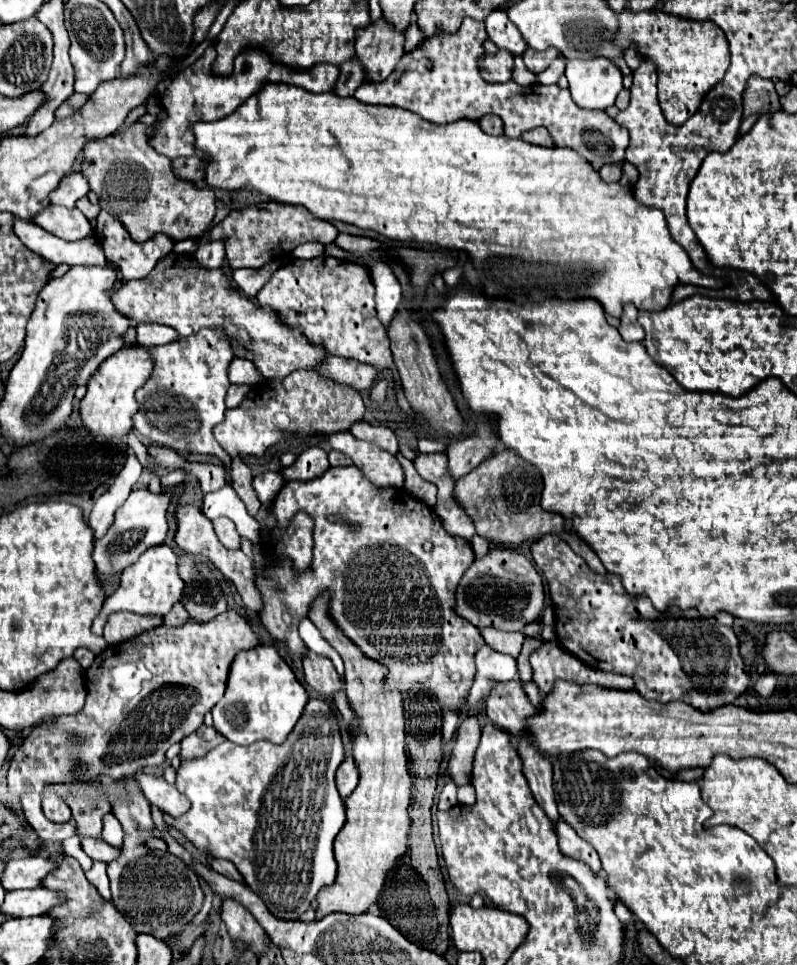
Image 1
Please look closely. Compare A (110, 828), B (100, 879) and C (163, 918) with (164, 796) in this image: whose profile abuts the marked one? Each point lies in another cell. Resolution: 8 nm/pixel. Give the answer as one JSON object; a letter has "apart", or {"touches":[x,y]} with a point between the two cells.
{"A":"apart","B":"apart","C":{"touches":[141,790]}}

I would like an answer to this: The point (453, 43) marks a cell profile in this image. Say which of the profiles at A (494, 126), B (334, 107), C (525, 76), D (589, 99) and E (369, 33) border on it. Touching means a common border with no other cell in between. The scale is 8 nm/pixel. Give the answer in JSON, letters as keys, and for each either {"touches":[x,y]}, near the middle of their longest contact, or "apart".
{"A":{"touches":[498,116]},"B":{"touches":[413,112]},"C":{"touches":[521,84]},"D":{"touches":[582,107]},"E":{"touches":[388,75]}}

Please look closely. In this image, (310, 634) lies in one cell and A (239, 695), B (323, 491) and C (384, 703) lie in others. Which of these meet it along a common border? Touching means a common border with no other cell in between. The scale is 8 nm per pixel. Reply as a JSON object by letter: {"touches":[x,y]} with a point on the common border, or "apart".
{"A":"apart","B":{"touches":[299,634]},"C":{"touches":[330,645]}}

